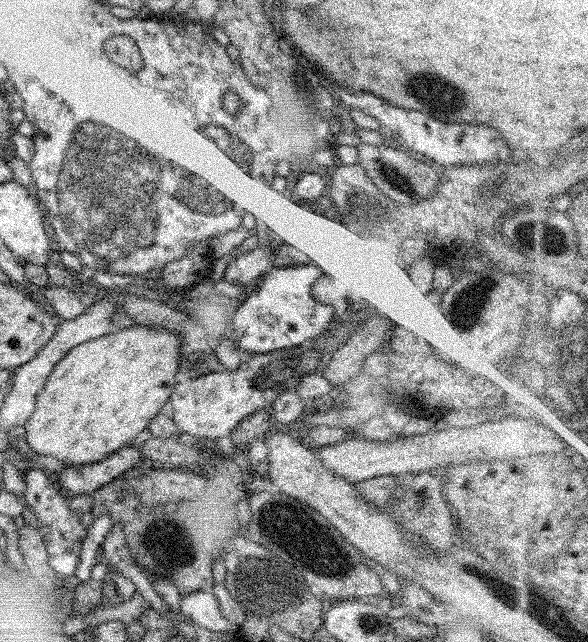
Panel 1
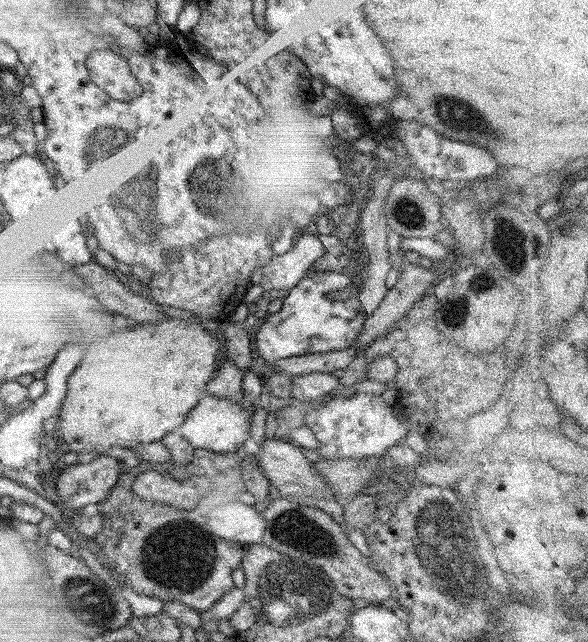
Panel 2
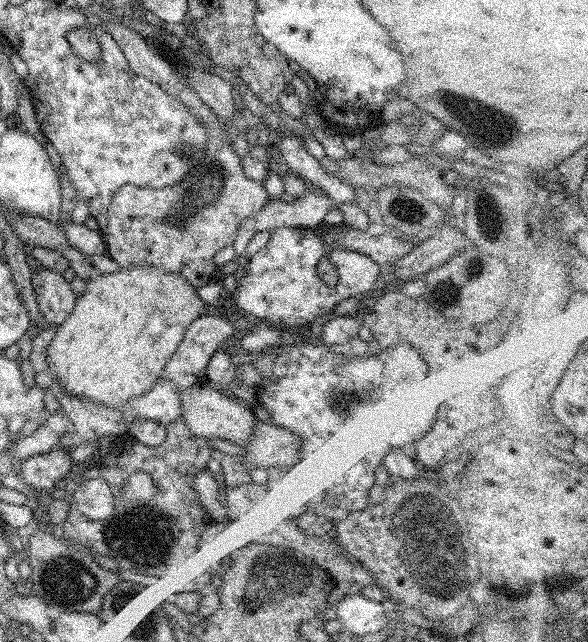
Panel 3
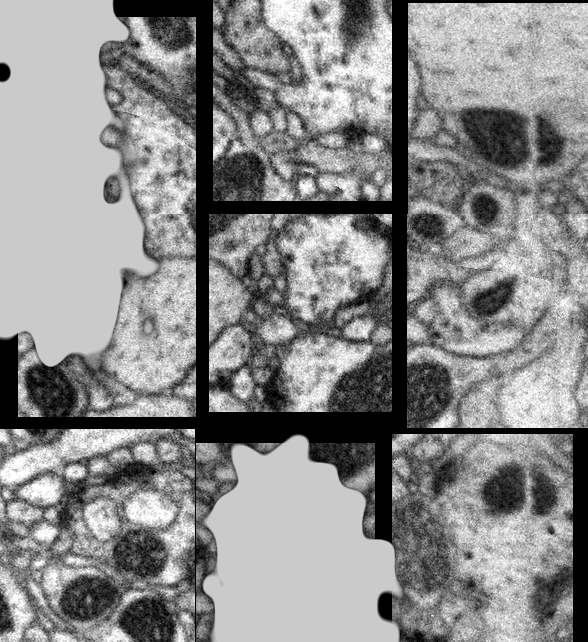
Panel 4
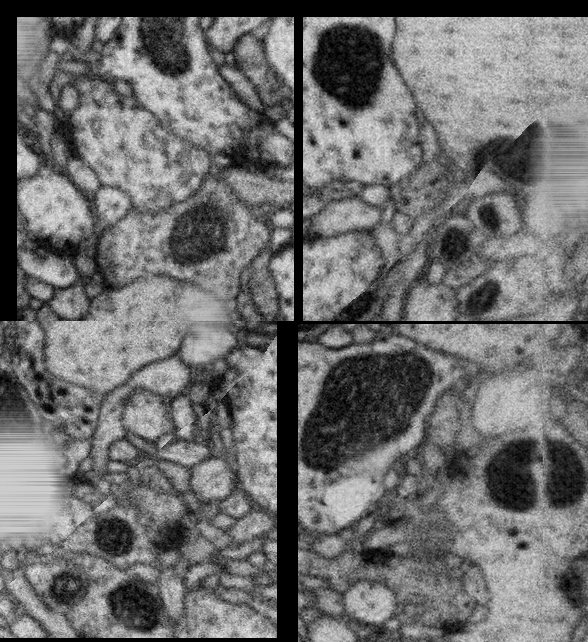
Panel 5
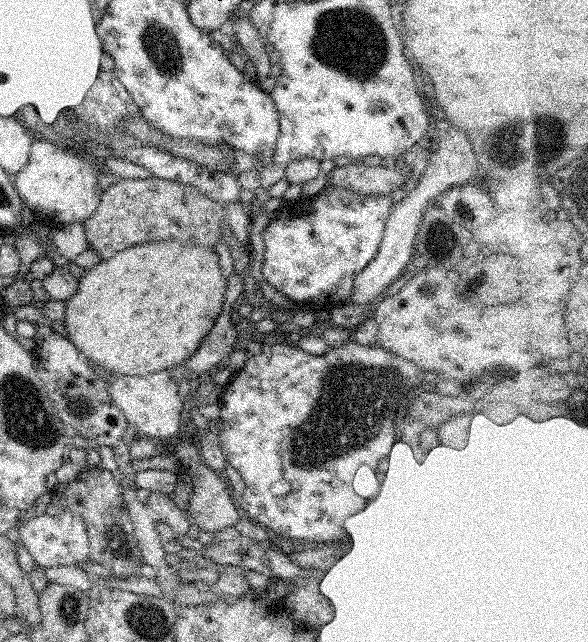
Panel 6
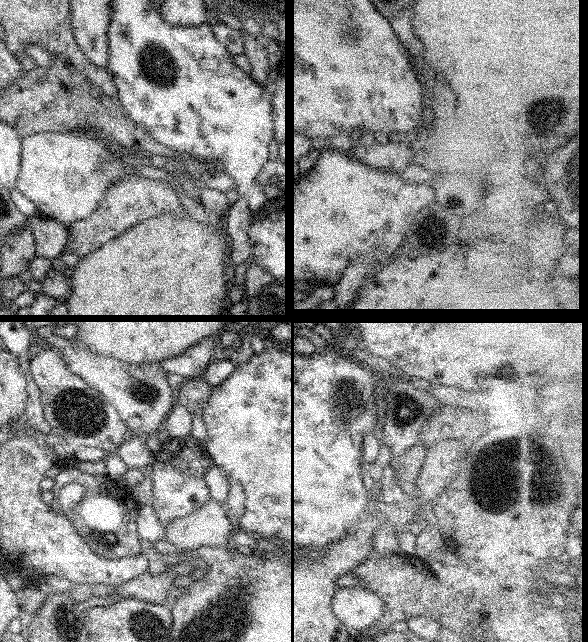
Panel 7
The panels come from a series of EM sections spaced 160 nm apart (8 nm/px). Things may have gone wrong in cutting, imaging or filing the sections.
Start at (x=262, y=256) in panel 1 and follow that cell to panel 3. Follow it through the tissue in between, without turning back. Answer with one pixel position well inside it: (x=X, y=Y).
(x=307, y=210)

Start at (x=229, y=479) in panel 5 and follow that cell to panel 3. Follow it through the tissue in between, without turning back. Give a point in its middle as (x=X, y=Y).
(x=270, y=446)

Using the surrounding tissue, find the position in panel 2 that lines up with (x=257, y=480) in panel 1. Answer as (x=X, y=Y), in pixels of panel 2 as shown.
(x=281, y=488)

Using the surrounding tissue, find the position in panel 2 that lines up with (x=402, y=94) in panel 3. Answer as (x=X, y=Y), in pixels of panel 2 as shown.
(x=418, y=114)

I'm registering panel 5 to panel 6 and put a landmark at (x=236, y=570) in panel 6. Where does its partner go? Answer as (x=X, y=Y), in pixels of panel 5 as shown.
(x=228, y=557)

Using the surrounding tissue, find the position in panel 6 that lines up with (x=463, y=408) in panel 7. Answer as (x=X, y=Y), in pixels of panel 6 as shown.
(x=469, y=407)

